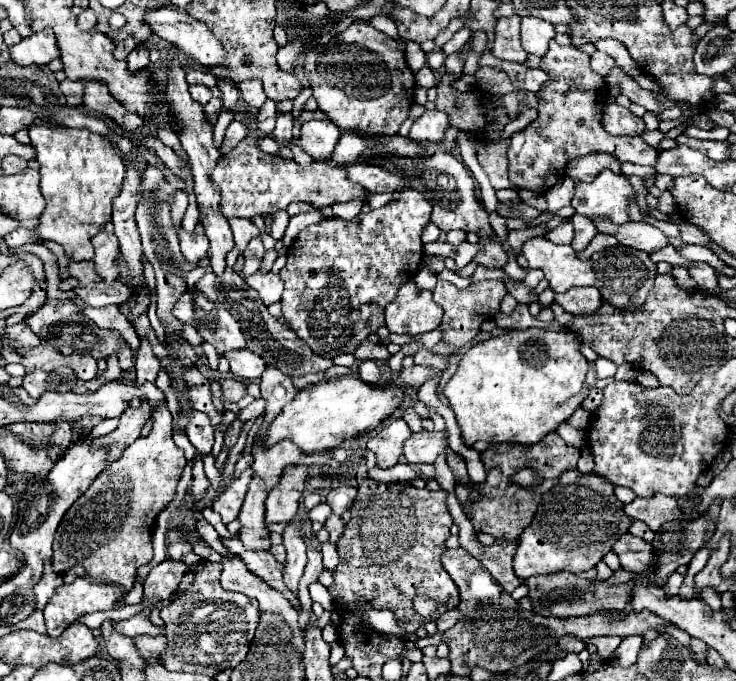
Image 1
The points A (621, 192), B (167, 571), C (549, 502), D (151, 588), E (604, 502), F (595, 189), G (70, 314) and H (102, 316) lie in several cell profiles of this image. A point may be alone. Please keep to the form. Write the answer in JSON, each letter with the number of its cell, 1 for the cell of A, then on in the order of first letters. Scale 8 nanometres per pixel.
{"A":1,"B":2,"C":3,"D":2,"E":3,"F":1,"G":4,"H":5}

